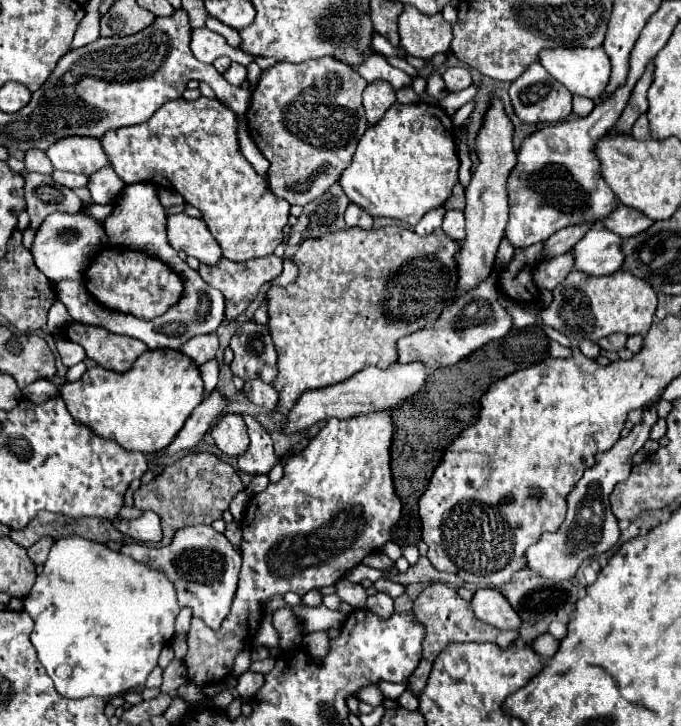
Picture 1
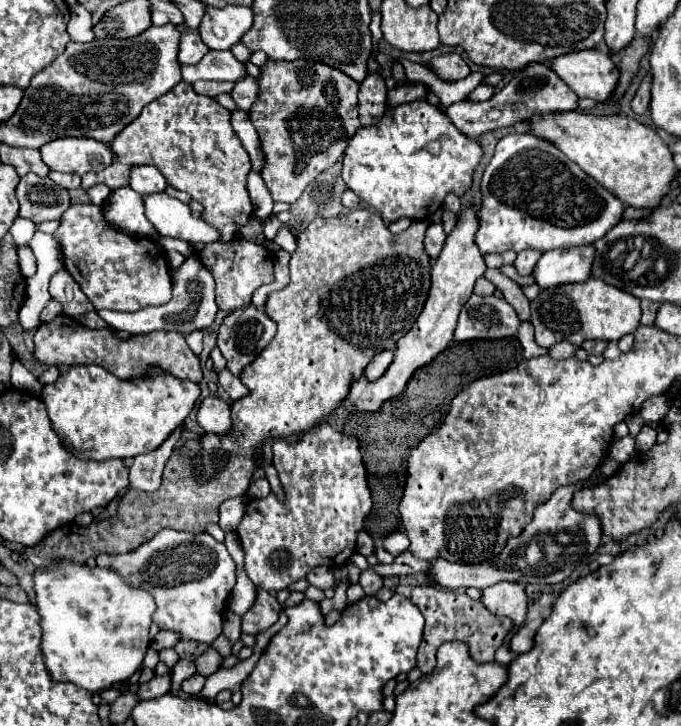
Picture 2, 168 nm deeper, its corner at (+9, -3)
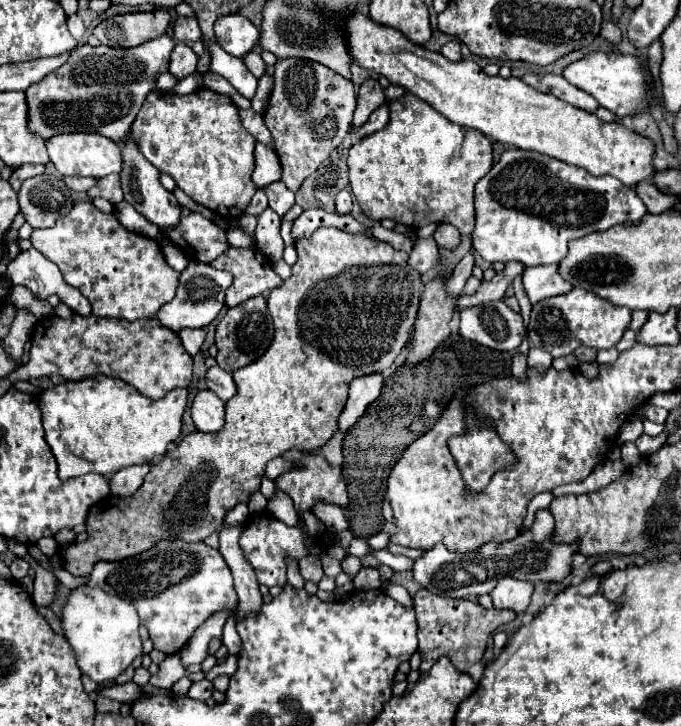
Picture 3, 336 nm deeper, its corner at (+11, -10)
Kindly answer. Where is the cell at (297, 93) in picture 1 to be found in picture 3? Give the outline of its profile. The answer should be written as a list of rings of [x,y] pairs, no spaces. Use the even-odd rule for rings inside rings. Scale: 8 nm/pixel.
[[[278,60],[274,64],[274,88],[264,110],[264,124],[272,134],[276,154],[282,164],[280,182],[298,192],[302,182],[344,142],[352,128],[356,94],[350,80],[334,70],[310,60]]]

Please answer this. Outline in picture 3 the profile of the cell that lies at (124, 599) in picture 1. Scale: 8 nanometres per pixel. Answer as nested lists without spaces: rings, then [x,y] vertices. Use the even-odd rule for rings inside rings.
[[[80,586],[70,590],[62,606],[62,630],[72,648],[76,664],[84,676],[96,684],[114,682],[132,662],[142,656],[142,640],[138,634],[138,612],[126,600],[106,594],[102,588]]]

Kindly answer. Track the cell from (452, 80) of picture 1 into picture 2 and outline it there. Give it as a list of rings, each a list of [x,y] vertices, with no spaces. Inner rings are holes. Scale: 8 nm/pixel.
[[[458,53],[438,55],[428,65],[434,73],[438,73],[438,77],[442,77],[442,81],[458,81],[470,73],[468,63]]]

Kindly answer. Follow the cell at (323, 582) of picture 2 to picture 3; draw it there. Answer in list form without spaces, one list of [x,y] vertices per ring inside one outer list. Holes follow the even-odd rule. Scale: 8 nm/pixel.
[[[308,556],[304,560],[300,560],[300,574],[306,582],[314,582],[318,584],[322,578],[324,578],[324,570],[322,570],[322,564],[320,564],[320,558],[316,556]]]

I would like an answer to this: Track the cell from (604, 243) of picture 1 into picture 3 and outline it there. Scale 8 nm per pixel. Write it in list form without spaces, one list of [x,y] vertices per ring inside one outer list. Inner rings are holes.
[[[558,264],[550,266],[530,266],[524,270],[524,288],[532,304],[550,298],[560,296],[572,290],[572,284],[564,280],[558,272]]]

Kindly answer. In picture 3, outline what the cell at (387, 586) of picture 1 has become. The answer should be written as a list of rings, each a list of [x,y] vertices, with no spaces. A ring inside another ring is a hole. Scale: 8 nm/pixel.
[[[362,568],[356,576],[354,576],[354,588],[356,590],[378,590],[380,588],[380,576],[376,568]]]

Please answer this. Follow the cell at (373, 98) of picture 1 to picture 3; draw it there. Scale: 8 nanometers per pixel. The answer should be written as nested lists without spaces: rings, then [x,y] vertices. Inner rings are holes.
[[[366,80],[362,86],[360,86],[360,92],[358,92],[358,106],[356,106],[356,112],[354,112],[354,120],[352,124],[354,126],[364,126],[368,122],[368,116],[380,106],[384,104],[386,98],[384,98],[384,90],[382,86],[378,84],[378,80]]]

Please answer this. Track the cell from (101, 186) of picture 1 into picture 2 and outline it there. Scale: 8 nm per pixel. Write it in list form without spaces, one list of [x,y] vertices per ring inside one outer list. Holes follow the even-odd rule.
[[[94,185],[94,187],[88,189],[88,197],[94,205],[104,205],[108,195],[110,195],[110,189],[106,185]]]

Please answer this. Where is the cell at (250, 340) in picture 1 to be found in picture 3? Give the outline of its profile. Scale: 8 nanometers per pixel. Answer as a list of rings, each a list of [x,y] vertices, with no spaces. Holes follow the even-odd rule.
[[[254,296],[254,298],[246,300],[244,304],[230,308],[216,328],[216,346],[218,346],[216,362],[218,362],[218,366],[226,372],[234,372],[242,366],[248,366],[250,362],[254,362],[268,350],[272,336],[274,336],[274,328],[272,328],[270,314],[266,310],[264,296]]]

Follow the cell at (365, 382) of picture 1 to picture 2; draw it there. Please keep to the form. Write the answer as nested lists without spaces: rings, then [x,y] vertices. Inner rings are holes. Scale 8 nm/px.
[[[468,207],[458,217],[458,223],[456,223],[454,231],[448,235],[440,257],[432,263],[432,271],[430,271],[430,281],[432,283],[430,283],[426,305],[424,305],[418,321],[414,323],[414,327],[398,341],[398,349],[394,353],[394,361],[390,363],[388,371],[378,381],[372,381],[372,383],[368,383],[366,379],[354,381],[352,389],[350,389],[350,395],[342,405],[352,403],[356,407],[356,411],[376,411],[376,409],[380,409],[380,405],[386,399],[396,397],[404,391],[406,381],[412,377],[412,373],[416,369],[424,367],[430,359],[434,359],[438,353],[442,353],[450,345],[454,329],[456,329],[458,313],[460,313],[464,301],[472,295],[474,281],[478,277],[482,277],[484,271],[486,271],[484,257],[480,255],[480,251],[474,243],[474,235],[478,231],[476,213],[478,211],[474,207]]]

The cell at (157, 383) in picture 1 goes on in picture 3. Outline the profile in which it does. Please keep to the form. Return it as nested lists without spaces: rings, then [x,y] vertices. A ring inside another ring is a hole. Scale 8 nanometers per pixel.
[[[104,374],[68,380],[44,390],[40,410],[46,442],[58,460],[58,476],[62,480],[88,472],[112,476],[132,464],[152,464],[154,456],[164,456],[166,446],[180,436],[186,402],[186,388],[174,388],[164,398],[152,400],[130,384]]]

